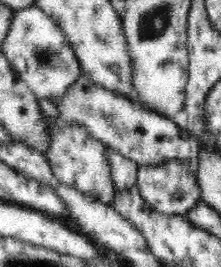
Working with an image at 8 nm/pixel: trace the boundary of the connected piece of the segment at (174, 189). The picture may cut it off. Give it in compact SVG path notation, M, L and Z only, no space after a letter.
M168 159L167 163L156 166L139 167L136 186L140 189L140 198L144 199L144 203L148 203L148 207L152 207L152 210L160 212L161 215L186 215L201 201L199 182L188 174L188 165L176 159Z

